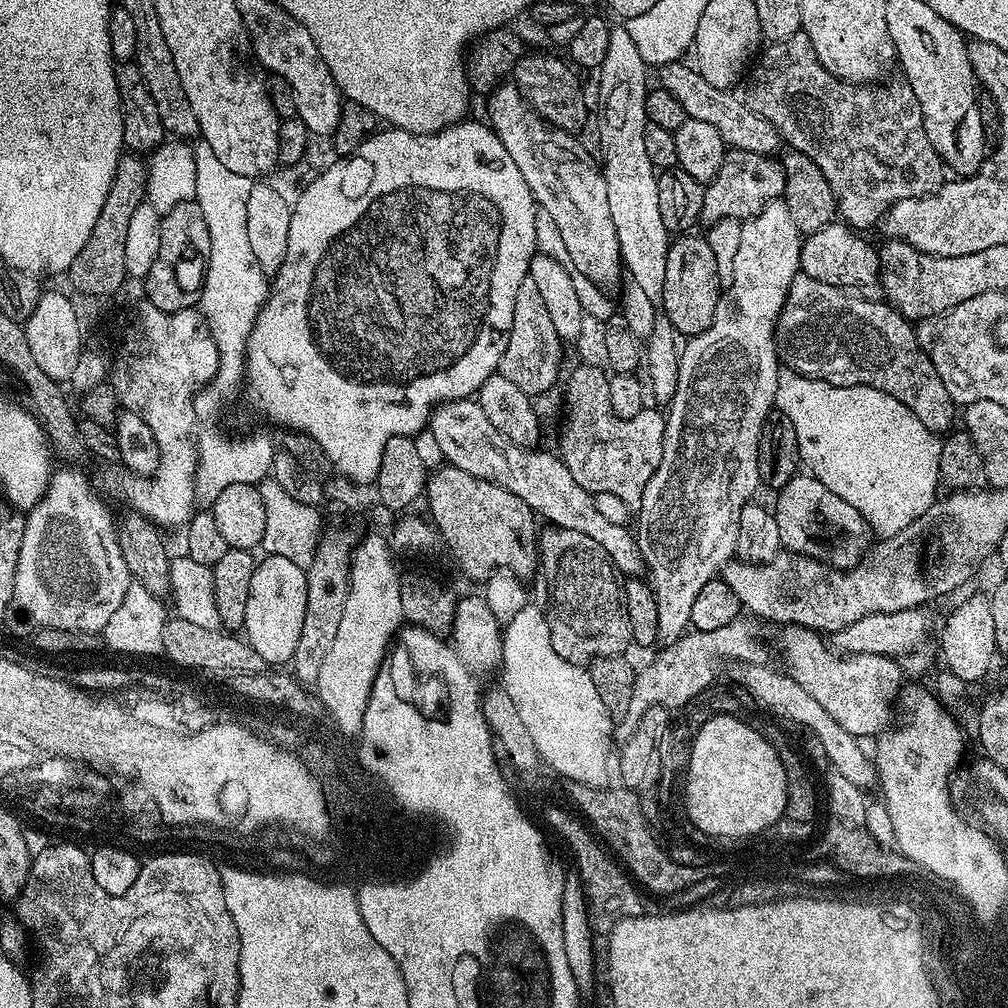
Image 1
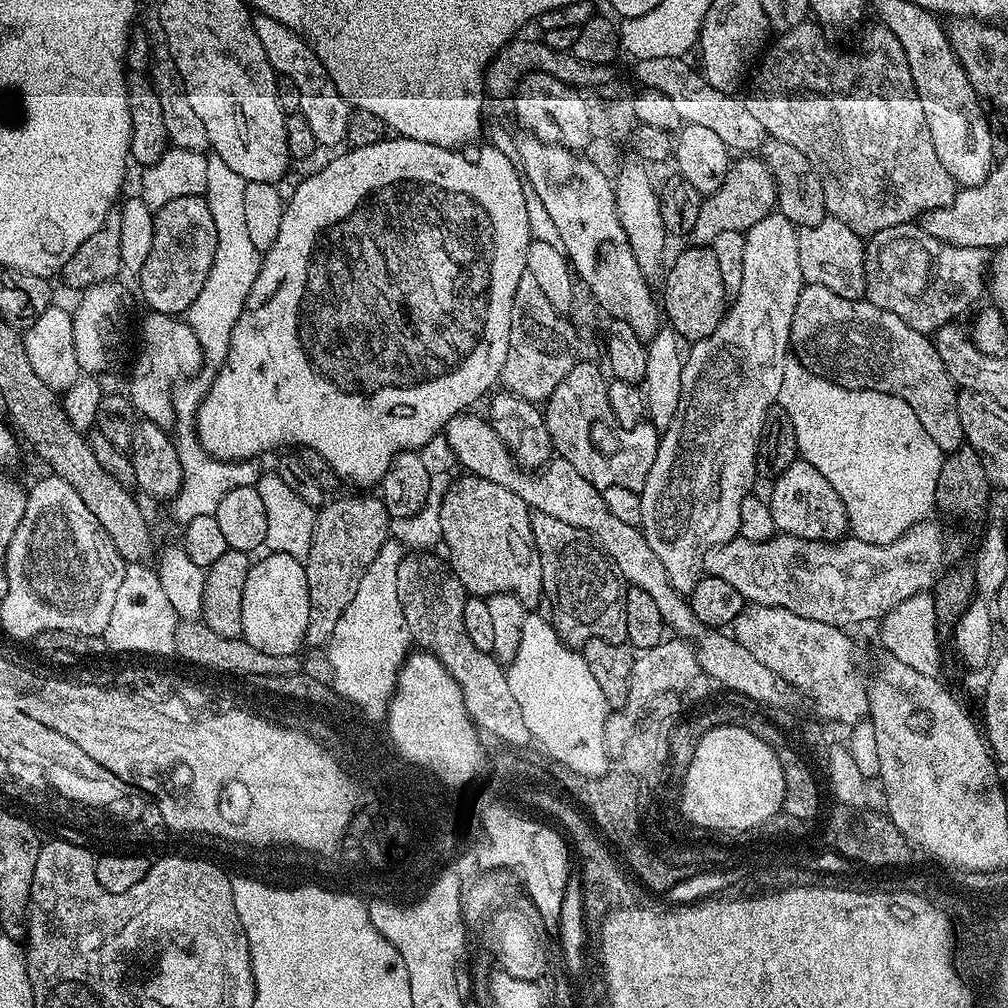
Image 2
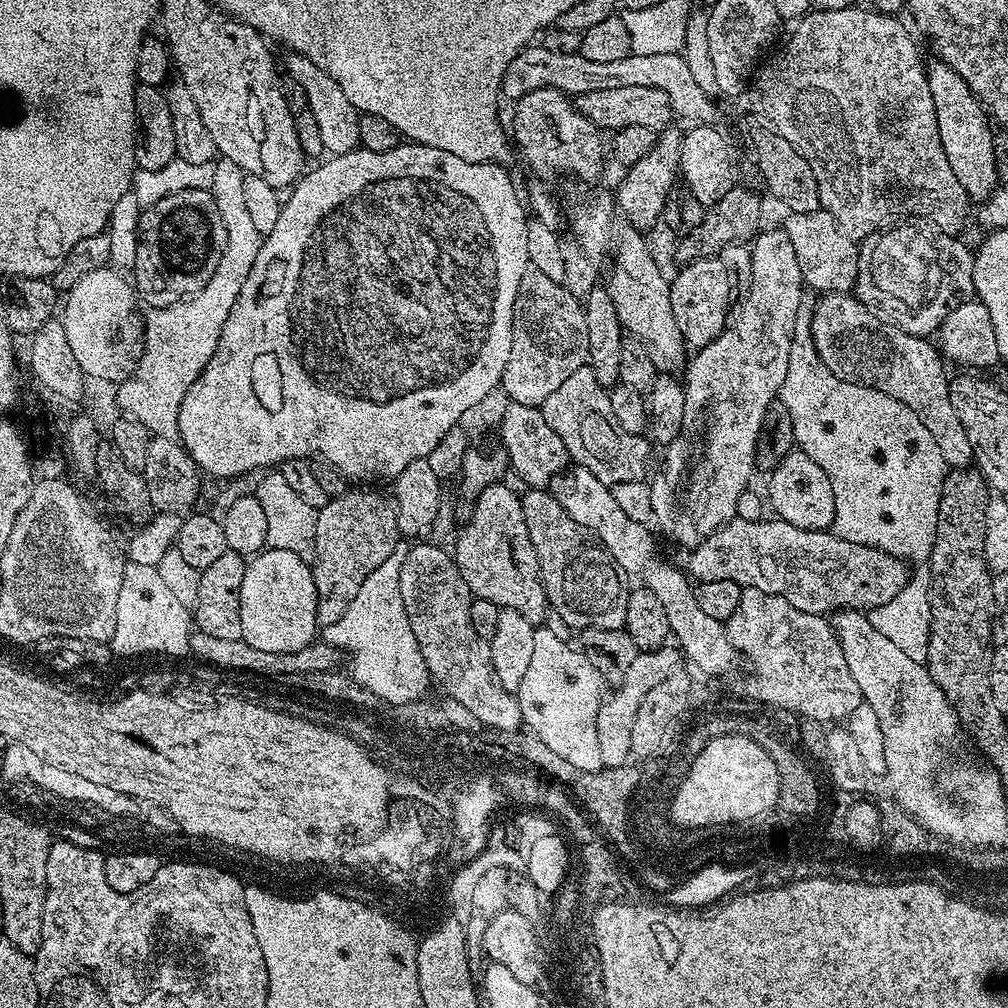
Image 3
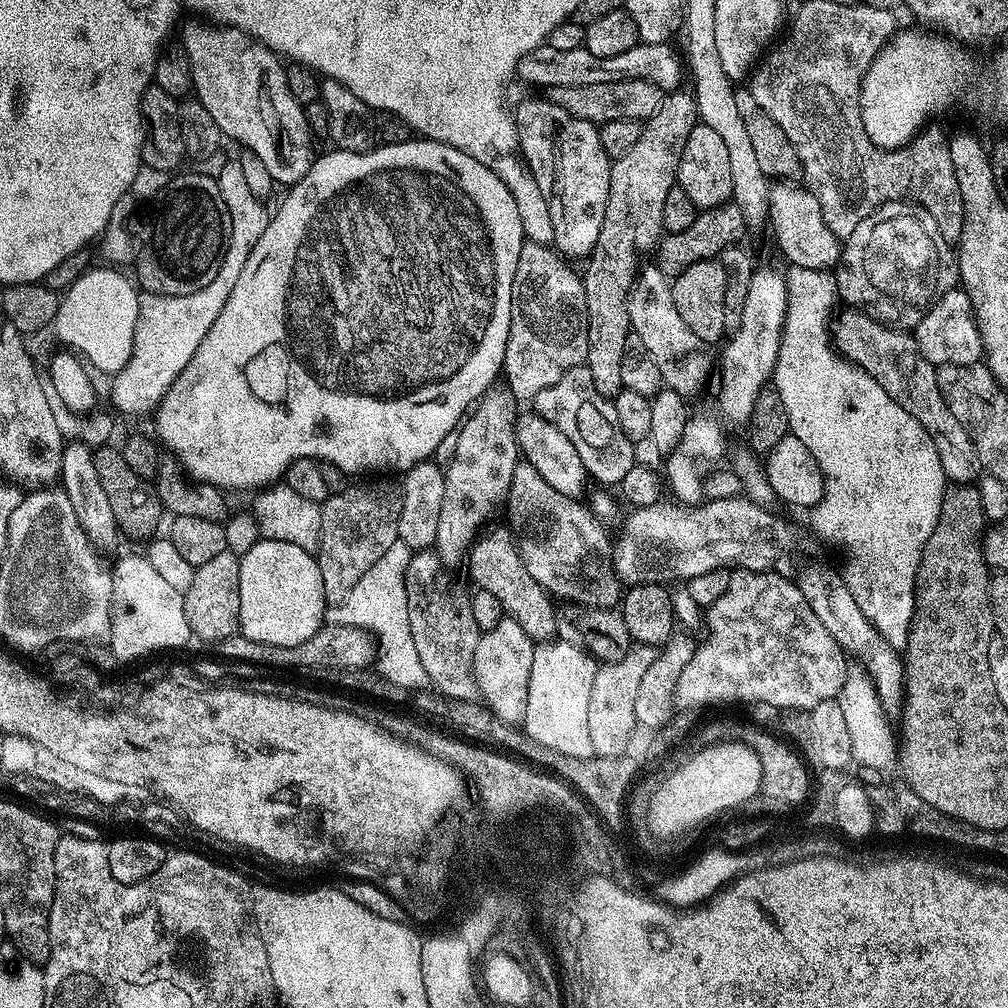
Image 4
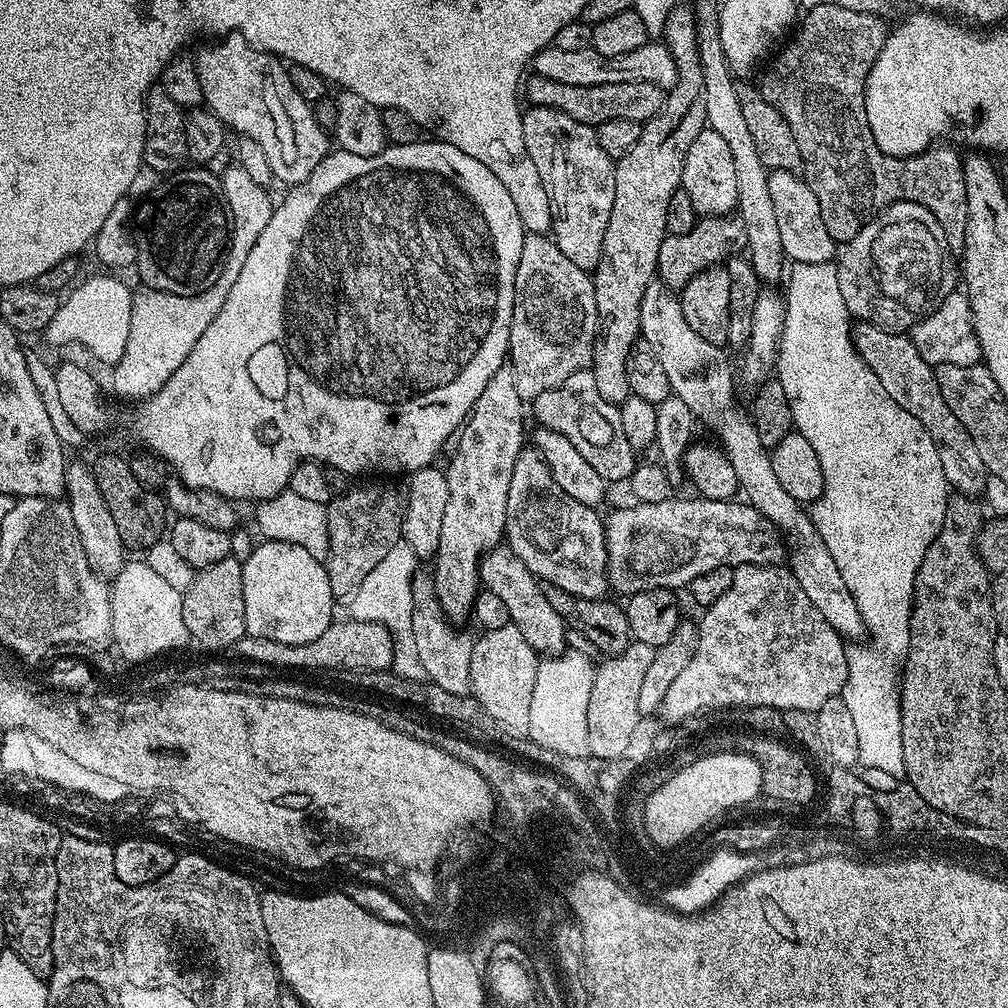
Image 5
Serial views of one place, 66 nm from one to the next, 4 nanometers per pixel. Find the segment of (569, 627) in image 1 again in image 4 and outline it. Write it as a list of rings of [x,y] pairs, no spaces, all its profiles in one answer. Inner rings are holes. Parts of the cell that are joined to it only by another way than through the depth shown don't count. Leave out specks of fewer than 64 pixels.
[[[517,463],[506,505],[512,514],[510,527],[518,537],[526,570],[557,601],[569,600],[581,604],[584,610],[612,610],[622,600],[614,540],[604,533],[605,525],[580,503],[579,499],[558,494],[529,464]]]

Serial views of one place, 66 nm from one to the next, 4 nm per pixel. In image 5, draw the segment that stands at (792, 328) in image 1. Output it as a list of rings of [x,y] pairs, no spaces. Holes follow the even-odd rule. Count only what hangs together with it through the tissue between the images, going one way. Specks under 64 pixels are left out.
[[[857,323],[851,338],[856,352],[866,362],[866,366],[874,370],[886,394],[890,394],[898,406],[914,414],[914,418],[926,426],[930,438],[934,438],[938,446],[938,458],[942,458],[942,474],[946,474],[949,489],[964,496],[979,497],[986,486],[988,471],[978,454],[978,446],[974,446],[974,438],[966,434],[966,426],[962,426],[962,422],[954,418],[954,410],[946,406],[946,398],[942,398],[938,390],[933,365],[924,361],[907,335],[880,328],[876,324]]]

